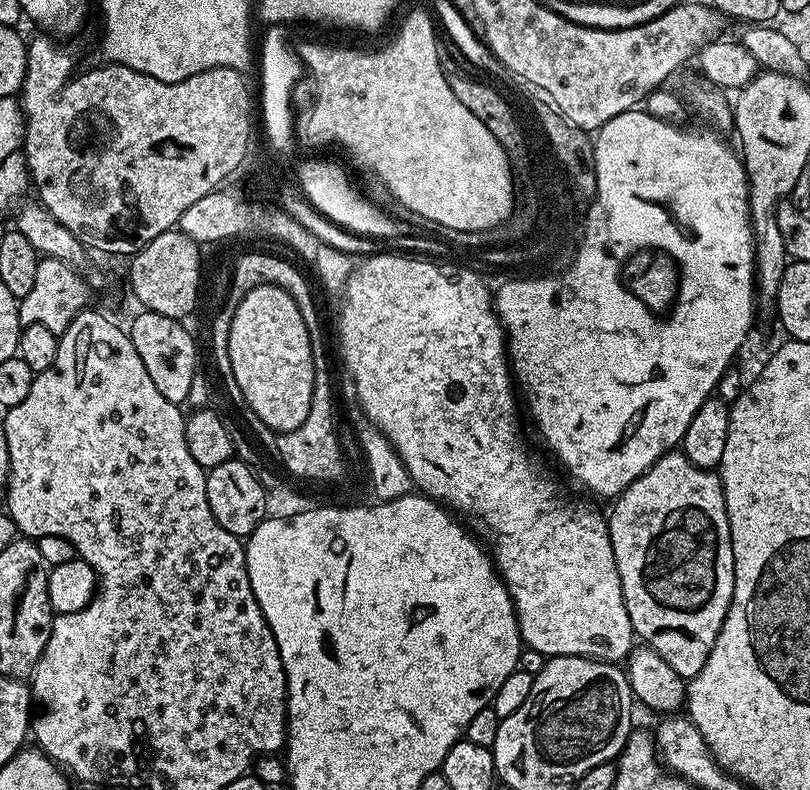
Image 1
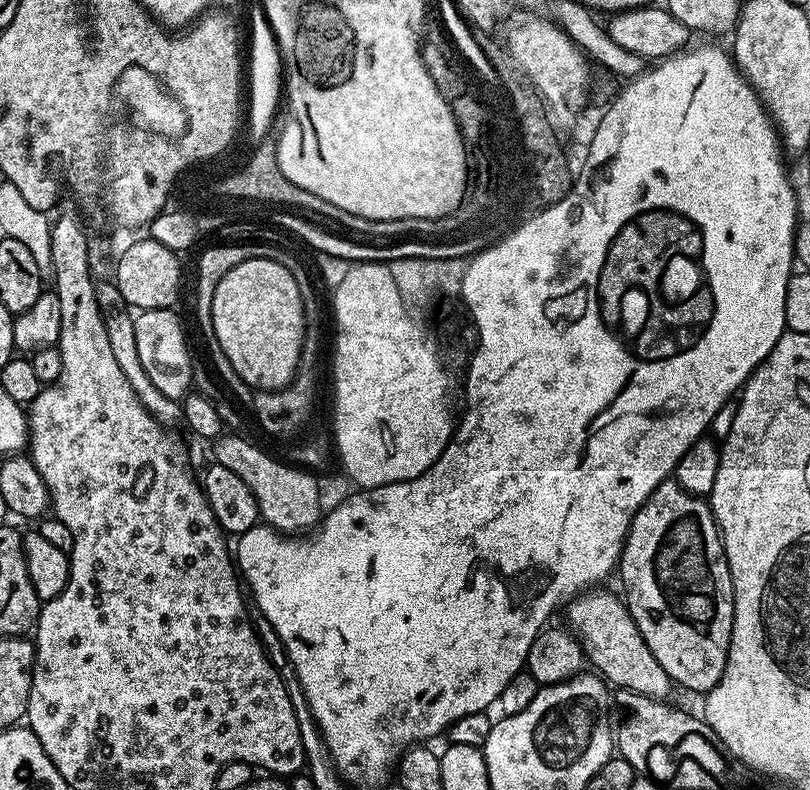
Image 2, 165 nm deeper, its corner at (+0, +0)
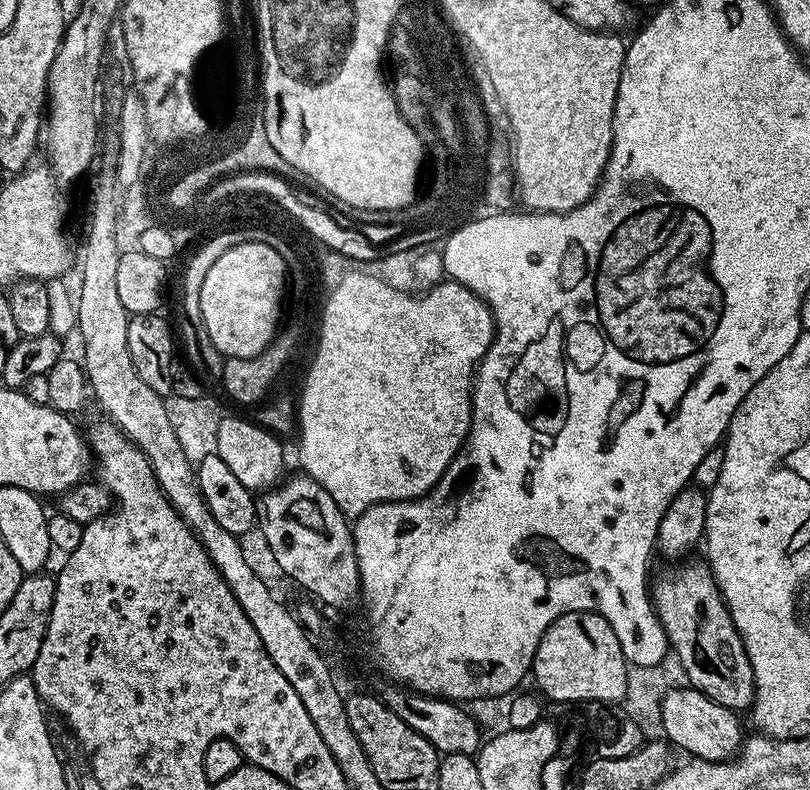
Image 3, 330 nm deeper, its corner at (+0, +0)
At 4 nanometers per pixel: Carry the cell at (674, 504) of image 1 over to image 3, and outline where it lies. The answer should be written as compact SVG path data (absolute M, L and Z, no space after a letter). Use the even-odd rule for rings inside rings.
M676 562L673 568L668 568L660 577L653 579L650 584L650 595L652 598L652 606L656 610L656 617L662 622L662 626L668 635L668 642L673 653L676 653L681 659L682 666L685 667L685 672L688 675L688 684L691 687L697 688L702 694L706 694L714 702L718 702L722 706L733 710L751 709L752 700L756 697L756 683L754 682L754 670L750 666L750 658L744 649L742 638L738 634L738 630L732 621L732 615L728 613L728 607L724 604L724 599L720 597L720 587L716 585L716 580L712 577L712 569L708 567L707 563L700 562L700 564L684 564L688 562Z

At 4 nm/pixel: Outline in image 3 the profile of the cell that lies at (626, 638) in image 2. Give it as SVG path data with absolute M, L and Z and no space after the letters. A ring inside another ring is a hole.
M685 686L669 690L659 701L659 708L667 743L689 752L689 757L723 762L733 759L741 751L740 720L736 717L739 715L733 709L714 702L697 688Z

